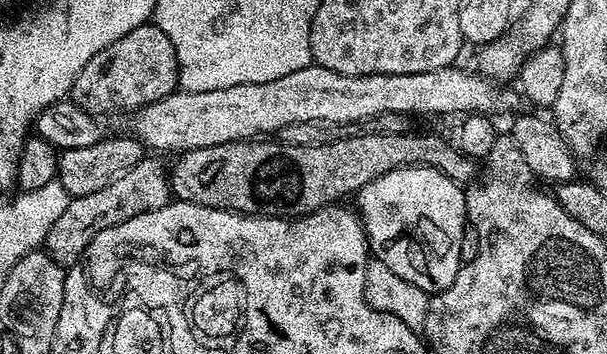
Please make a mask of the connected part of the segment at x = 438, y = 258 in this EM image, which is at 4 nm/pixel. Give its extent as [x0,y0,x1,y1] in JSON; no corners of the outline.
[356,166,468,296]

